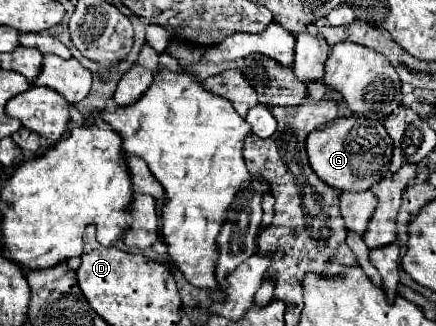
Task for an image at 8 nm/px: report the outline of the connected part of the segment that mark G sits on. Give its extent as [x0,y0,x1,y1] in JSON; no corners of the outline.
[307,117,393,191]

